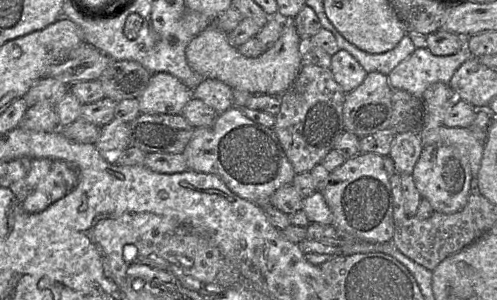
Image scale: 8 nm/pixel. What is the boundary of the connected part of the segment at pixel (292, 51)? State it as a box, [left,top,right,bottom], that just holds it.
[185,20,302,96]

